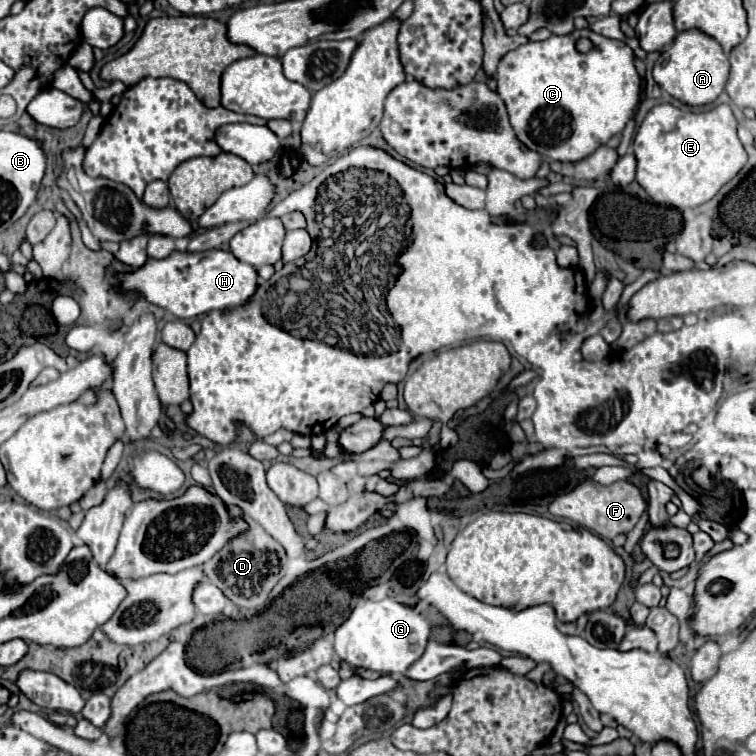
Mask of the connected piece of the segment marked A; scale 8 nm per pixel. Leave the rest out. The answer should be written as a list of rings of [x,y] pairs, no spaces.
[[[700,30],[680,32],[674,42],[662,50],[654,64],[654,80],[658,86],[688,106],[706,106],[714,102],[724,90],[728,72],[730,64],[722,46]]]

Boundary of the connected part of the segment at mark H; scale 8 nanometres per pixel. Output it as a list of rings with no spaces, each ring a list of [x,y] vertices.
[[[172,252],[162,260],[148,260],[132,274],[118,276],[124,292],[142,292],[148,302],[172,312],[178,318],[196,318],[210,310],[232,310],[246,306],[258,290],[254,266],[240,262],[232,252]]]

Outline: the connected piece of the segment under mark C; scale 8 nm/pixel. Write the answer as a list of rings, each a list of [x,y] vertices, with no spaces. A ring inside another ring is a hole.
[[[574,30],[564,36],[550,36],[544,42],[528,42],[516,50],[510,50],[500,58],[496,80],[496,92],[506,102],[512,128],[516,130],[520,142],[526,148],[560,162],[582,160],[598,146],[606,144],[612,136],[620,134],[626,122],[634,116],[642,90],[642,80],[634,68],[632,48],[626,42],[610,40],[592,30]],[[580,36],[590,36],[594,44],[594,48],[586,54],[580,54],[574,48],[574,42]]]

